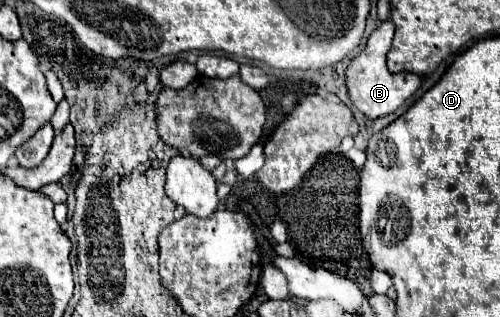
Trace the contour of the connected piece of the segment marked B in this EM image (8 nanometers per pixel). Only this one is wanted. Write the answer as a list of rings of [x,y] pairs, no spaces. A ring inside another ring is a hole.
[[[385,20],[383,24],[379,24],[373,34],[367,40],[365,50],[351,60],[349,68],[347,68],[347,88],[349,88],[349,96],[353,100],[353,104],[369,118],[379,118],[385,114],[395,112],[411,94],[415,94],[415,90],[421,86],[421,78],[413,72],[399,72],[399,74],[391,74],[387,70],[385,58],[387,52],[391,48],[391,40],[393,40],[393,32],[395,32],[395,24],[391,20]]]

